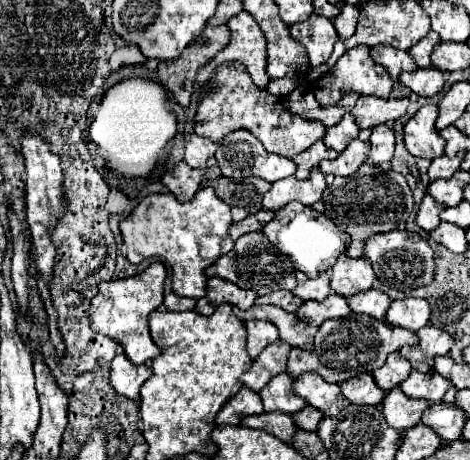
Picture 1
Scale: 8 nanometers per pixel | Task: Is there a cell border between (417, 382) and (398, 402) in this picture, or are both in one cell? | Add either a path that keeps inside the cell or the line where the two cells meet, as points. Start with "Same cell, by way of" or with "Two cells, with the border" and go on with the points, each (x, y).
Two cells, with the border (400, 386), (400, 389), (402, 389), (402, 391), (410, 399), (426, 399), (426, 401), (430, 402), (431, 404)

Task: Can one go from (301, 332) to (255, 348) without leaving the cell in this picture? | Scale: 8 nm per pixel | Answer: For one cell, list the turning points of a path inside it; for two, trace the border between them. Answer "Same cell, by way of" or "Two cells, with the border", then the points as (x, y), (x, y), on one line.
Two cells, with the border (243, 322), (252, 319), (265, 319), (267, 320), (267, 322), (273, 323), (276, 326), (276, 329), (278, 329), (279, 333), (279, 340)

